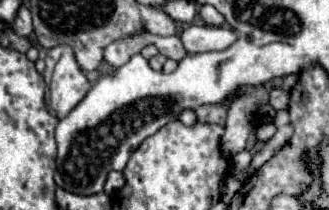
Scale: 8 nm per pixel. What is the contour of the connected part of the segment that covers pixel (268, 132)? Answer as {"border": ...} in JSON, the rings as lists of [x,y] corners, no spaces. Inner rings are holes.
{"border":[[[263,122],[255,128],[255,134],[257,134],[257,140],[261,142],[267,142],[273,134],[275,134],[275,124],[273,122]]]}

